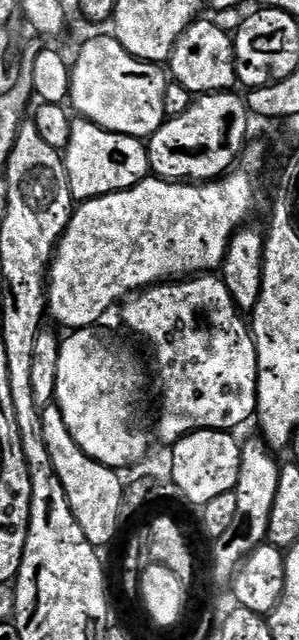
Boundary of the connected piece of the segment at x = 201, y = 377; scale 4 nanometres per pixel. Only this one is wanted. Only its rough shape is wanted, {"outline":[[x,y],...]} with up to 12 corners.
{"outline":[[199,274],[125,301],[154,347],[156,436],[255,419],[258,355],[226,281]]}

